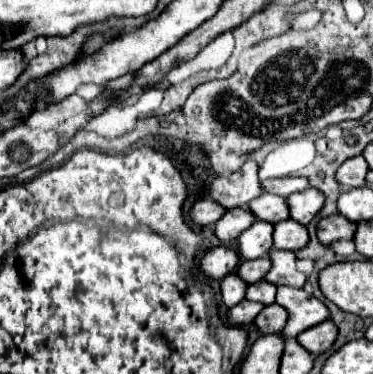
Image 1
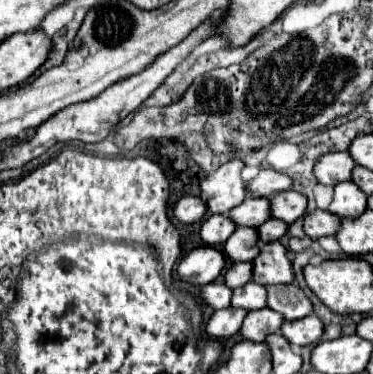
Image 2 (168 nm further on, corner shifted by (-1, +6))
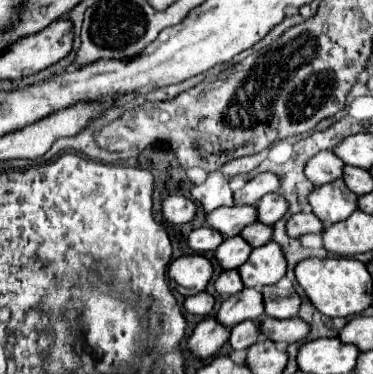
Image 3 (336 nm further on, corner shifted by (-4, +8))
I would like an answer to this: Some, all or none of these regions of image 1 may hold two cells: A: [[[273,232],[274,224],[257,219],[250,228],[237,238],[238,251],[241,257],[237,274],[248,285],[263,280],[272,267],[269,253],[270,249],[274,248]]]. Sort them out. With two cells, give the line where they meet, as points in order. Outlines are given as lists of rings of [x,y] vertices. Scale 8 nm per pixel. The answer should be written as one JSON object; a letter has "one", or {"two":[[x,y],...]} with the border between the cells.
{"A":{"two":[[268,255],[253,259],[241,259]]}}

